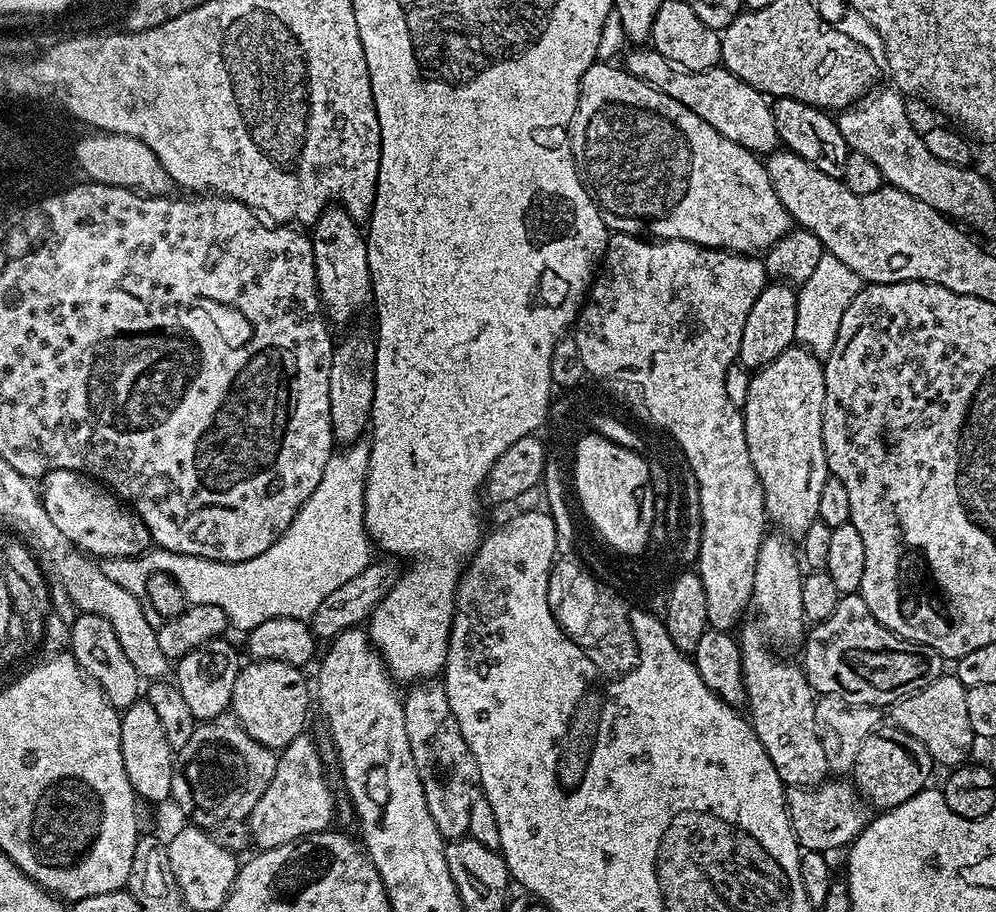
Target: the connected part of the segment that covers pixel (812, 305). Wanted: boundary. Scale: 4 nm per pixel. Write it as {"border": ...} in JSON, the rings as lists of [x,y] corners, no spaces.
{"border":[[[825,254],[822,262],[818,262],[818,266],[810,274],[810,278],[806,278],[806,282],[799,285],[796,294],[798,302],[796,344],[813,352],[821,362],[827,360],[830,350],[834,350],[834,341],[838,338],[838,326],[842,326],[842,314],[846,314],[846,306],[850,306],[850,302],[860,292],[861,287],[860,276],[854,274],[854,270],[850,270],[850,266],[845,266],[843,262],[838,262],[838,258]]]}

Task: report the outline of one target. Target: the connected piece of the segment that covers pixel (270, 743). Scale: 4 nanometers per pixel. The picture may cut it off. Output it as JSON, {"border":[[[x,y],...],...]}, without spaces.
{"border":[[[252,660],[241,667],[238,678],[234,682],[230,711],[238,718],[246,734],[254,738],[254,742],[273,750],[283,750],[305,731],[304,723],[308,720],[308,696],[310,700],[310,680],[300,672],[303,671],[297,665],[277,660]]]}

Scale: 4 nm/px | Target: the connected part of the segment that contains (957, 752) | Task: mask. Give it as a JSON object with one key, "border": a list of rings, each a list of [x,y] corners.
{"border":[[[941,674],[934,682],[922,686],[922,690],[903,696],[891,705],[891,723],[910,738],[918,738],[922,746],[931,754],[937,765],[945,764],[951,770],[967,761],[972,752],[972,727],[966,711],[968,689],[954,674]]]}

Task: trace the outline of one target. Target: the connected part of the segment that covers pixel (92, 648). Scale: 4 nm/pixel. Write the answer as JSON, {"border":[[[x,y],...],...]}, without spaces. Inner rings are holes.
{"border":[[[80,612],[72,624],[72,649],[70,655],[85,676],[93,681],[106,694],[106,698],[117,710],[123,710],[141,699],[142,678],[134,665],[126,659],[122,650],[122,642],[118,642],[118,634],[114,634],[114,626],[106,622],[98,614]],[[141,684],[141,688],[140,688]]]}

